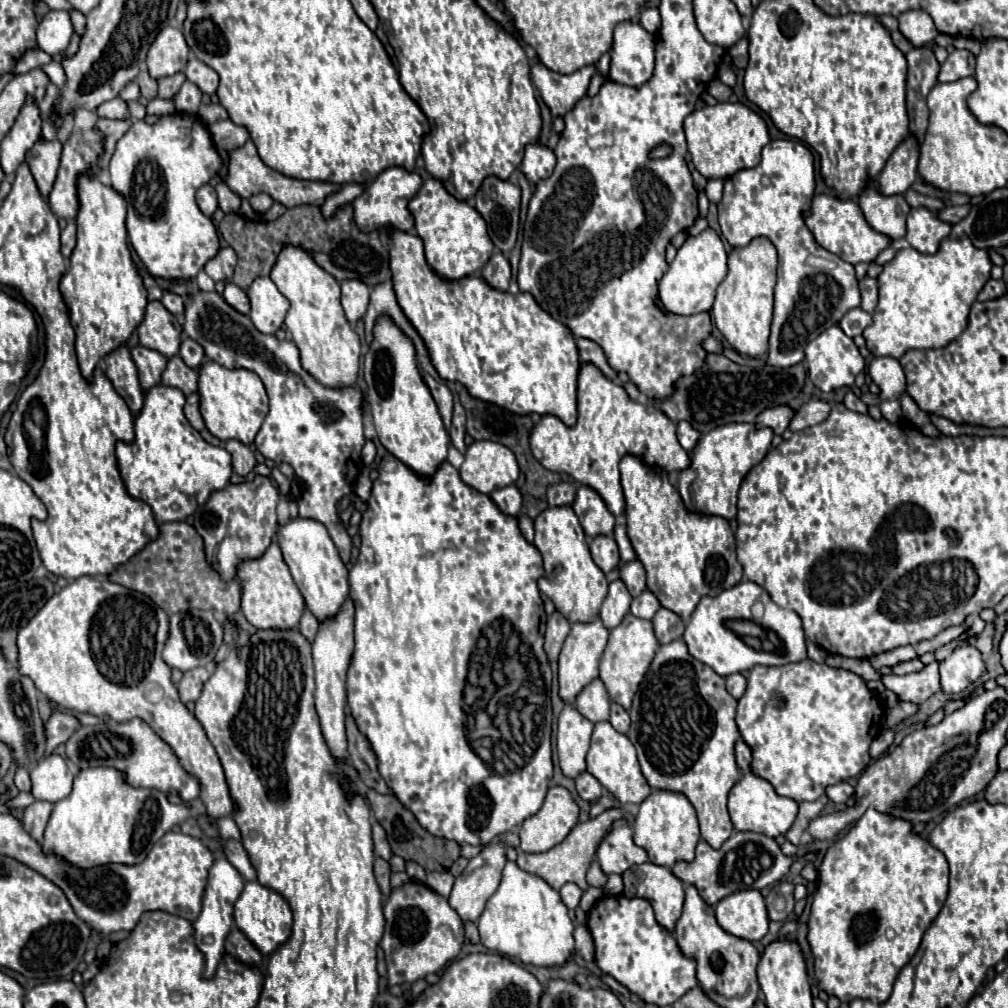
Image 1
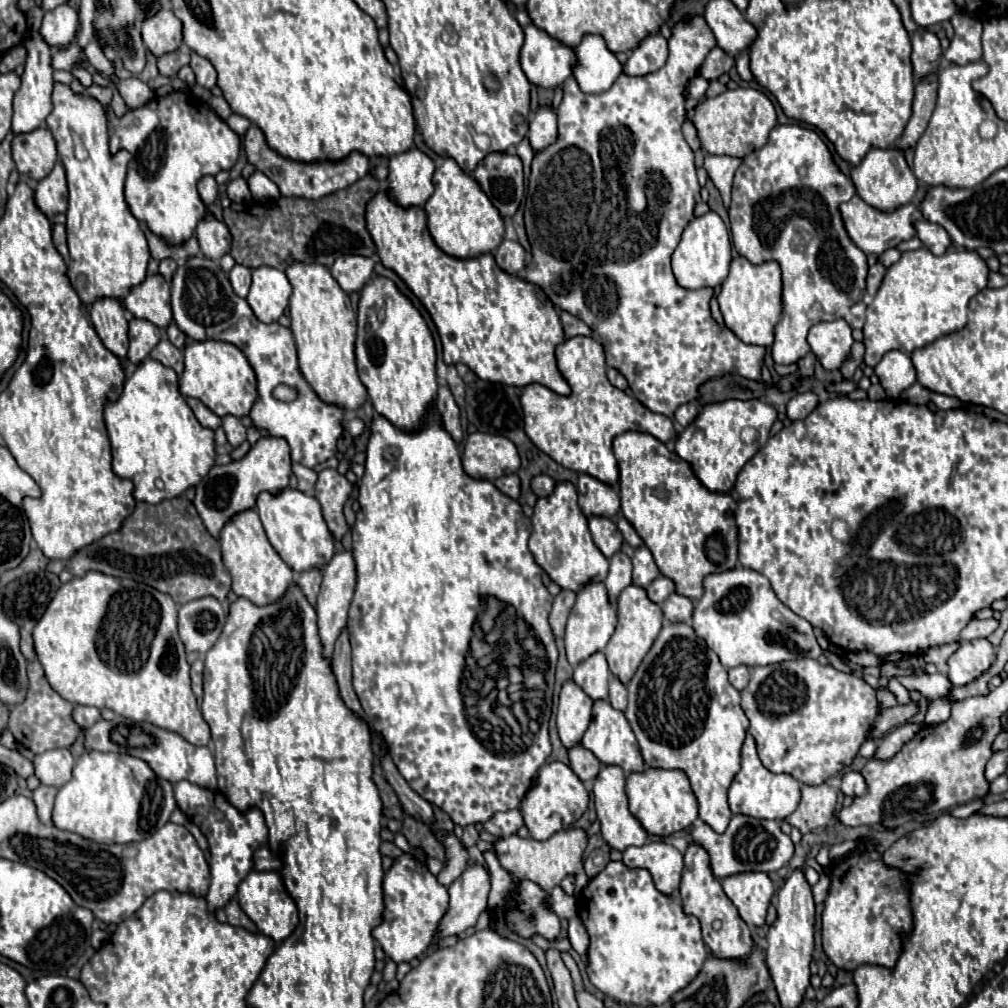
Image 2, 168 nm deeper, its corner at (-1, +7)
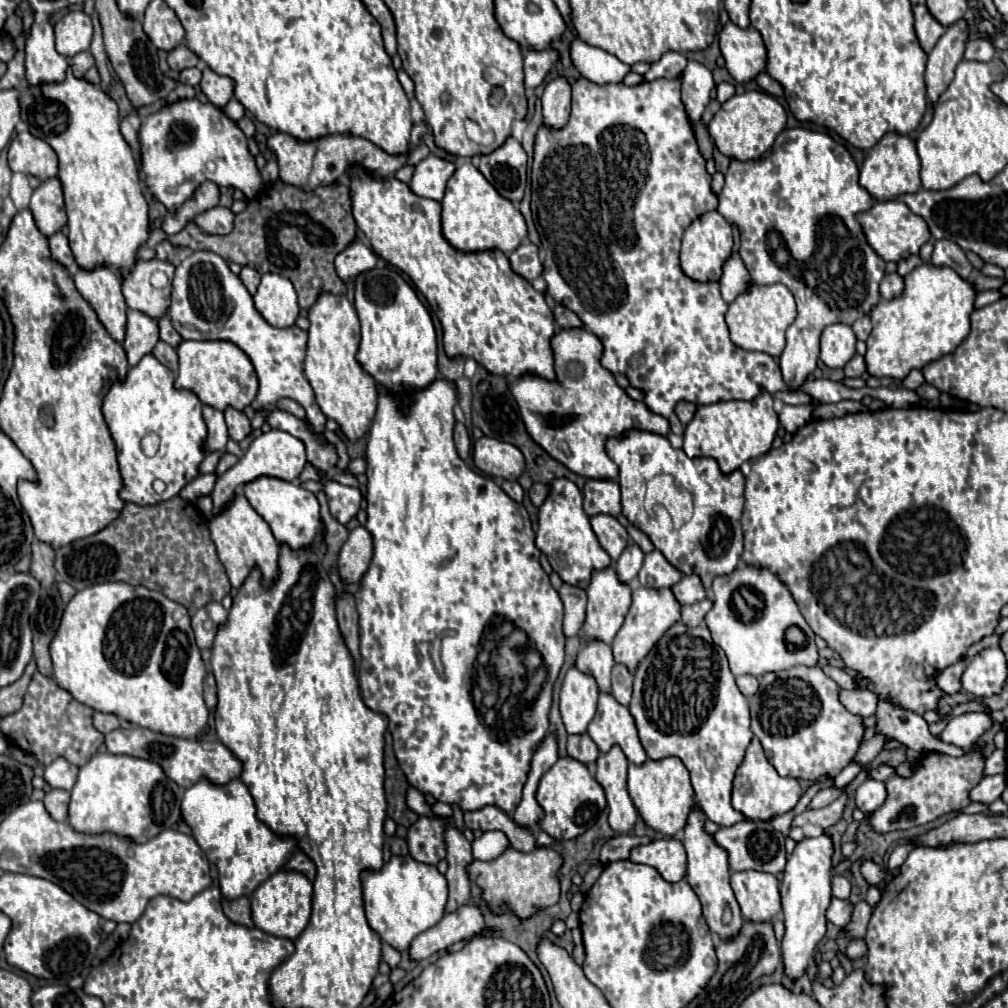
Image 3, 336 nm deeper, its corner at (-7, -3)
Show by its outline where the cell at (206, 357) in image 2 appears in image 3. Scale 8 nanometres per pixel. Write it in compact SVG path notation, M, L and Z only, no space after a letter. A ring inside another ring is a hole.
M183 341L177 347L179 373L175 379L177 389L193 391L203 405L225 411L233 407L243 411L257 395L257 375L249 357L229 341Z

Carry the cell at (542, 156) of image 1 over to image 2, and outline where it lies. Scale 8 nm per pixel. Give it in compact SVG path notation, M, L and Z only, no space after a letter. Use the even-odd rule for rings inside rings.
M539 105L529 123L529 141L535 151L545 149L557 139L557 113L551 105Z

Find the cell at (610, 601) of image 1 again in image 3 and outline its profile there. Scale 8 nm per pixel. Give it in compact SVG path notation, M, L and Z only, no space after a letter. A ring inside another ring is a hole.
M635 543L629 545L621 553L621 557L617 559L617 563L615 563L615 571L617 571L619 581L625 583L625 585L631 585L633 579L637 577L639 569L641 569L641 563L643 563L643 551Z

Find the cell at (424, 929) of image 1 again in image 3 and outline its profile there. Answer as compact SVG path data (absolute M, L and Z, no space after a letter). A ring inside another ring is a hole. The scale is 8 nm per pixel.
M411 855L391 857L381 871L363 873L363 897L369 927L383 943L397 951L407 951L419 933L435 927L443 919L447 905L447 881L437 867L423 865Z

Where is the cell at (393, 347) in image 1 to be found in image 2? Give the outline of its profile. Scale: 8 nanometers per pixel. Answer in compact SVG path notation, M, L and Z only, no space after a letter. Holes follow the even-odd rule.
M377 273L359 291L355 359L359 379L375 411L399 429L417 429L427 413L427 405L433 405L437 397L433 335L411 299L391 279Z

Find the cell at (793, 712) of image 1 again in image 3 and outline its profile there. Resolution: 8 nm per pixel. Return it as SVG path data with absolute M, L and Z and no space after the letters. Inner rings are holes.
M791 667L783 673L765 673L759 679L759 691L749 699L751 707L751 729L761 741L769 763L777 769L781 777L805 779L811 783L825 779L835 779L857 755L861 747L865 725L861 715L849 713L839 701L839 685L827 677L821 667Z

